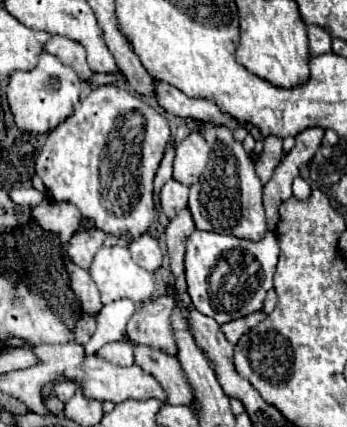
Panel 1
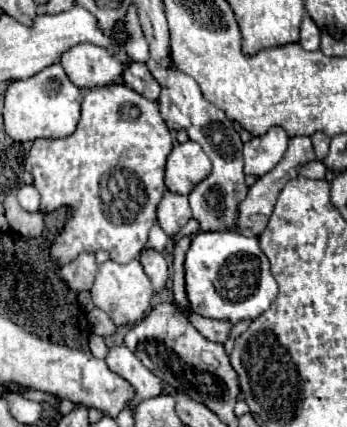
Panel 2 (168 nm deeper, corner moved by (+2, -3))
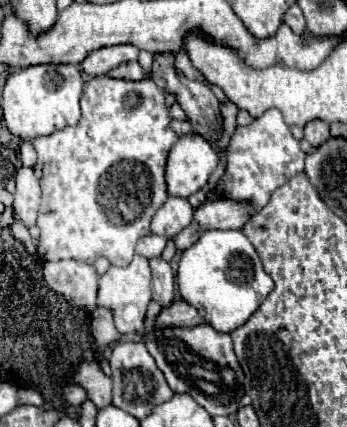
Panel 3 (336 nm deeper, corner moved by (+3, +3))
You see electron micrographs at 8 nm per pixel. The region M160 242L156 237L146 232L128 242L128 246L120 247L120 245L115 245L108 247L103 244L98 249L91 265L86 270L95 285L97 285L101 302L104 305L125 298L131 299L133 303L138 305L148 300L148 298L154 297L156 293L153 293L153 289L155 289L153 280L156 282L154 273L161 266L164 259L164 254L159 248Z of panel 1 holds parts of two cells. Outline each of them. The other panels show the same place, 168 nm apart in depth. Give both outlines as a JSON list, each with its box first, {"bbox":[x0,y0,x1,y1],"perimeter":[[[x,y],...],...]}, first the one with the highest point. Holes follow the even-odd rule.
[{"bbox":[128,232,164,273],"perimeter":[[[148,232],[132,239],[128,242],[128,248],[133,261],[146,271],[155,273],[164,259],[164,254],[159,248],[160,242]]]},{"bbox":[86,245,156,305],"perimeter":[[[102,245],[98,249],[93,261],[89,268],[86,269],[89,273],[91,279],[93,279],[95,285],[99,289],[101,296],[101,302],[104,305],[113,303],[118,299],[131,299],[136,305],[141,304],[148,300],[148,298],[154,297],[153,293],[153,280],[156,282],[155,274],[139,267],[135,261],[133,261],[128,246],[120,247],[120,245],[115,246],[105,246]]]}]

